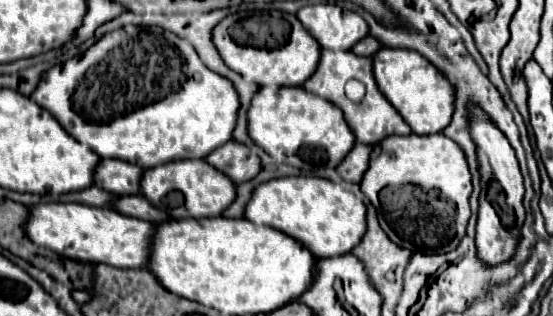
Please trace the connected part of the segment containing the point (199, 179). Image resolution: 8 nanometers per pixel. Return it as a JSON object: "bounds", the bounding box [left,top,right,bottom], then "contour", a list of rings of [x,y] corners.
{"bounds":[140,160,236,218],"contour":[[[174,160],[168,164],[148,168],[140,178],[140,196],[150,200],[150,204],[158,206],[168,192],[178,190],[184,194],[184,208],[192,218],[220,216],[222,208],[228,208],[230,200],[234,200],[234,188],[236,186],[228,176],[214,170],[204,160]]]}

